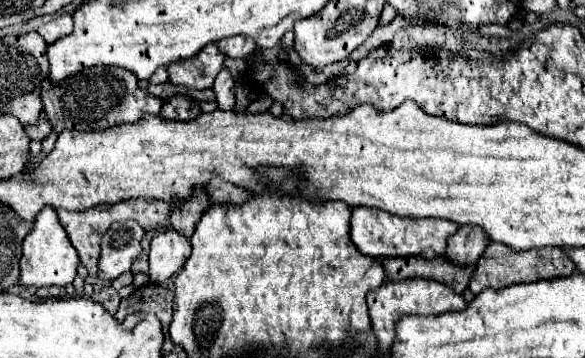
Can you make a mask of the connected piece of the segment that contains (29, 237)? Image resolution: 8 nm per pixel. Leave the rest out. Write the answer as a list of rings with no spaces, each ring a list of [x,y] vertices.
[[[46,206],[38,212],[32,230],[26,234],[22,242],[22,258],[20,258],[20,284],[22,286],[68,286],[72,284],[76,276],[76,266],[78,266],[78,254],[74,246],[68,240],[68,234],[64,232],[62,224],[58,222],[56,212]]]

